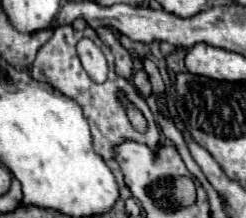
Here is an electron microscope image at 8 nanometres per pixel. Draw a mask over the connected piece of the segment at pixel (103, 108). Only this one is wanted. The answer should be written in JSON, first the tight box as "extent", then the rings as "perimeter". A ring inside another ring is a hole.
{"extent":[31,25,161,159],"perimeter":[[[63,25],[63,27],[59,27],[59,29],[55,29],[55,33],[53,33],[53,37],[47,41],[47,45],[43,45],[43,49],[39,49],[37,59],[35,59],[33,67],[31,67],[31,75],[33,75],[35,81],[49,83],[51,87],[59,89],[65,97],[69,97],[69,99],[73,99],[73,101],[77,101],[77,103],[81,105],[83,115],[85,115],[85,119],[89,121],[89,127],[91,127],[91,137],[93,137],[95,153],[99,153],[103,159],[111,157],[111,155],[113,155],[113,145],[117,145],[119,141],[125,141],[125,139],[143,143],[143,145],[151,147],[155,153],[157,153],[157,149],[161,147],[161,143],[159,143],[161,129],[159,129],[159,125],[157,125],[157,121],[155,121],[155,117],[153,117],[153,113],[151,113],[151,109],[149,109],[149,105],[147,105],[147,101],[141,97],[141,93],[139,93],[127,79],[119,77],[119,81],[117,81],[117,75],[115,75],[115,71],[113,71],[113,53],[111,53],[109,45],[105,45],[105,43],[95,35],[95,31],[93,31],[91,27],[85,27],[83,31],[77,31],[77,29],[73,29],[71,25]],[[83,37],[89,37],[89,39],[103,51],[103,55],[107,57],[107,63],[109,63],[109,77],[107,77],[107,81],[105,81],[103,85],[93,83],[93,81],[89,79],[89,75],[85,73],[85,69],[81,67],[81,61],[79,61],[79,57],[77,57],[75,47],[77,47],[77,41],[83,39]],[[119,89],[125,91],[127,99],[133,101],[133,103],[143,111],[145,119],[149,121],[147,133],[137,133],[137,131],[131,127],[131,123],[129,123],[129,119],[127,119],[127,115],[125,115],[125,111],[123,111],[123,107],[121,107],[121,103],[119,103],[119,99],[117,99],[117,95],[115,95]]]}

